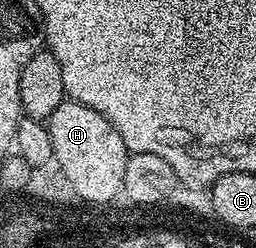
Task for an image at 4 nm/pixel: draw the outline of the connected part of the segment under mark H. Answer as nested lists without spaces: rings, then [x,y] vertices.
[[[63,101],[56,109],[56,113],[50,115],[48,126],[52,137],[54,157],[58,158],[61,163],[66,163],[66,175],[74,179],[74,187],[78,187],[82,195],[90,195],[90,199],[106,199],[108,195],[114,195],[114,187],[120,186],[120,181],[124,176],[128,152],[124,145],[124,137],[120,137],[112,121],[108,121],[108,117],[96,113],[96,109],[88,105]]]

